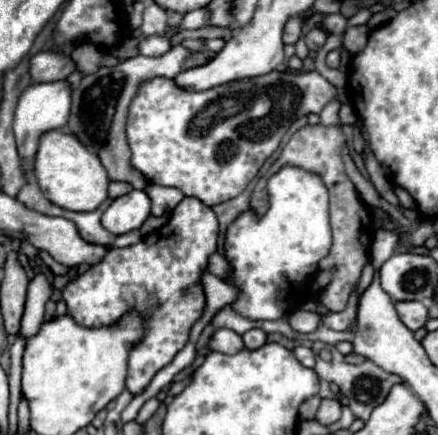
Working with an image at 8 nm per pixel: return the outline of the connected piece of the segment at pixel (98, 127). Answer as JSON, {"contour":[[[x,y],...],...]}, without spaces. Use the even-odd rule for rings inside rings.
{"contour":[[[182,44],[174,46],[168,50],[164,56],[158,58],[148,58],[148,56],[134,56],[128,58],[116,66],[102,66],[94,74],[88,74],[82,78],[80,86],[72,94],[72,112],[68,120],[68,128],[78,140],[94,154],[98,154],[102,166],[108,172],[110,180],[116,182],[128,182],[138,190],[144,190],[148,186],[146,178],[138,170],[132,168],[130,164],[130,148],[126,142],[126,116],[128,116],[128,106],[130,100],[136,96],[136,90],[140,82],[150,80],[154,76],[170,76],[174,78],[182,62],[192,50],[184,48]]]}

